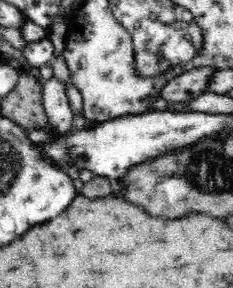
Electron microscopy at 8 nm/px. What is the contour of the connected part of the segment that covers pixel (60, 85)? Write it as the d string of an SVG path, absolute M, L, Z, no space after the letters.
M52 75L49 79L42 80L43 105L48 113L50 121L49 131L58 136L65 135L71 131L74 114L68 102L68 88L66 84Z

